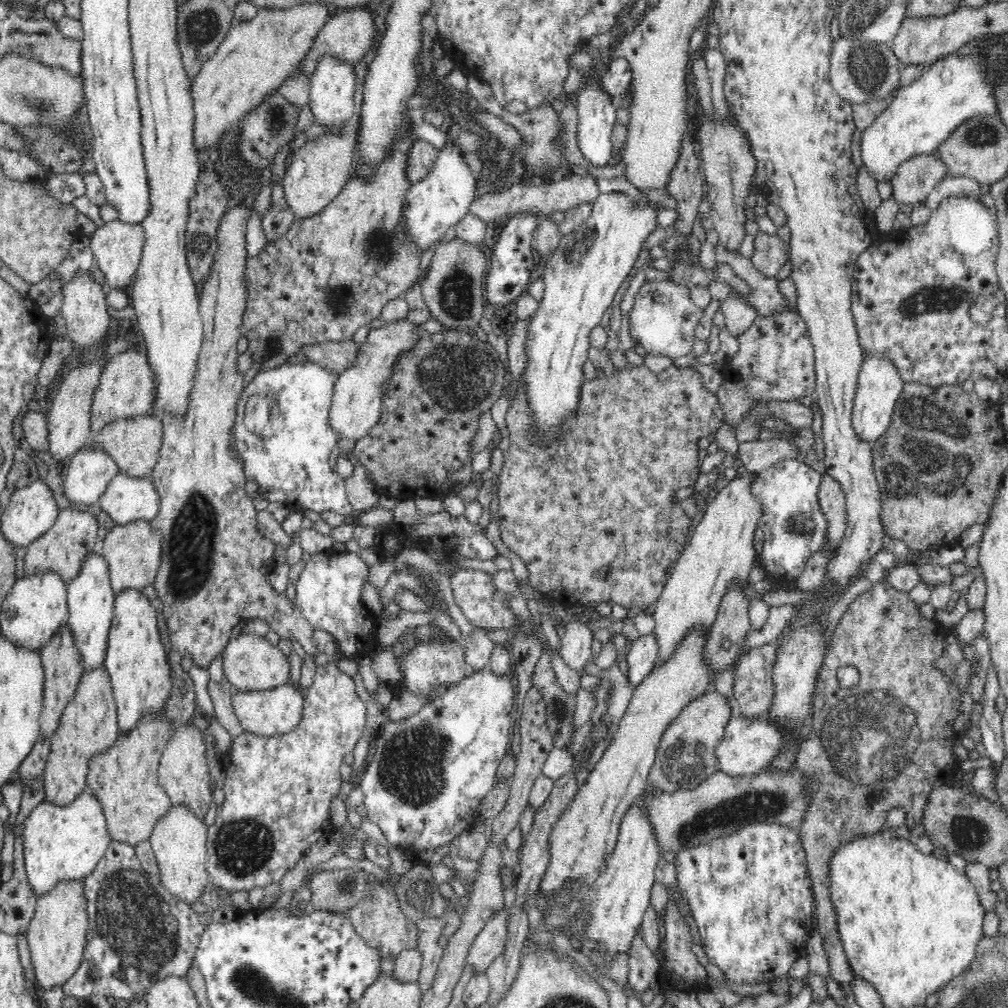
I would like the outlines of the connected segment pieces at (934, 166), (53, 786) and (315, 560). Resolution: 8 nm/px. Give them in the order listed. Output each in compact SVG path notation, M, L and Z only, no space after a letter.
M920 153L906 159L891 178L891 196L902 205L920 204L949 174L946 162L937 154Z
M101 668L83 672L73 697L63 708L59 725L50 738L51 749L43 772L44 800L66 805L86 790L90 759L102 750L110 749L118 736L117 706L112 694L110 675Z
M346 551L344 554L325 552L317 556L306 557L298 567L298 578L294 578L294 602L302 611L302 616L308 620L314 629L326 630L335 638L335 645L340 654L350 658L360 655L371 656L376 648L377 640L374 639L376 617L365 607L360 598L360 590L365 582L370 582L370 567L358 553Z

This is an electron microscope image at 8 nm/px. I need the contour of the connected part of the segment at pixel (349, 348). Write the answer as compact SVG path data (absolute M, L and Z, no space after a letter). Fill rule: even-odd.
M351 340L324 341L308 345L300 353L311 363L341 373L353 365L354 358L357 355L357 344Z

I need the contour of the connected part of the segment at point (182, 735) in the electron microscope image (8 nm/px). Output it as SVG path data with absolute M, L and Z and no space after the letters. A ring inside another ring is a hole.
M184 723L174 728L169 741L163 748L159 762L159 786L164 788L170 802L182 802L194 810L194 814L204 819L212 804L210 791L211 773L208 772L208 752L204 746L204 734L194 723Z

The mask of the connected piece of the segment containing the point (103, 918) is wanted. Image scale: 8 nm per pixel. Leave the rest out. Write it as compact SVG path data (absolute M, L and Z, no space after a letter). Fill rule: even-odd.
M111 840L99 860L92 874L83 881L89 917L88 934L92 934L92 938L87 942L79 967L63 984L63 992L65 996L74 996L82 1001L92 994L101 994L107 998L112 996L128 1003L138 998L142 1000L150 982L170 974L185 977L189 966L194 962L195 952L209 918L198 916L182 900L174 898L161 886L159 874L146 874L130 843Z

